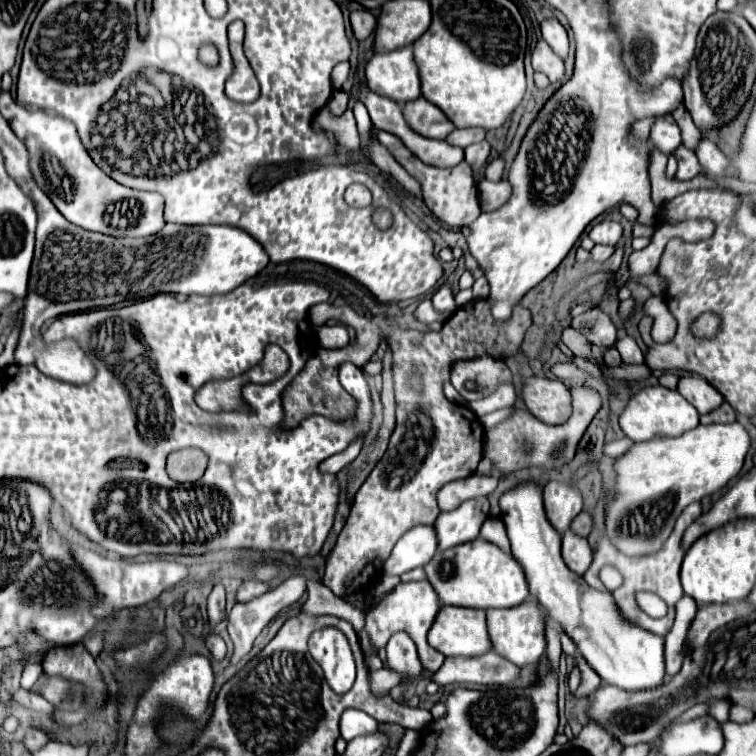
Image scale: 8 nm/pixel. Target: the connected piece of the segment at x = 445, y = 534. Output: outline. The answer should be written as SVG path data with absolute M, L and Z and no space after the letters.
M488 498L466 500L456 510L442 512L434 524L438 534L438 550L446 550L476 538L480 526L488 518L482 506L488 506Z

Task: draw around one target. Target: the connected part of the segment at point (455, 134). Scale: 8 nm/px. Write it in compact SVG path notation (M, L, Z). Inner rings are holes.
M456 128L456 130L452 130L452 132L448 134L446 142L452 144L452 146L466 148L466 146L470 146L470 144L474 144L474 142L484 140L484 136L486 136L486 130L482 130L482 128L462 128L462 130Z

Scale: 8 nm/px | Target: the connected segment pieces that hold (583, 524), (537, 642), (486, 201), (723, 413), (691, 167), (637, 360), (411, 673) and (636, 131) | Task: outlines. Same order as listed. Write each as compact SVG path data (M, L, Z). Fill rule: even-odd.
M580 512L580 516L574 518L574 522L572 522L570 528L578 536L588 536L592 532L592 526L594 526L594 518L588 512Z
M532 600L522 602L514 608L506 608L506 610L496 610L496 608L486 610L486 624L488 624L488 636L492 642L492 650L496 650L496 654L508 658L516 666L536 664L540 656L544 656L546 652L544 620L546 620L546 614Z
M482 180L478 184L480 190L480 208L484 212L492 212L498 210L500 206L504 206L512 194L512 186L508 180L500 180L500 182L490 182L490 180Z
M724 402L714 412L700 416L700 424L732 424L732 422L736 422L736 412L728 402Z
M678 146L678 150L674 150L672 156L678 160L678 172L674 176L676 180L686 182L686 180L692 180L694 176L704 172L700 162L698 162L698 158L696 158L696 154L692 150L688 150L684 146Z
M622 336L618 342L616 342L616 348L622 356L622 360L626 364L644 364L644 354L642 350L638 348L638 344L634 342L634 338L630 336Z
M398 632L388 640L386 662L388 662L390 670L394 670L402 676L402 682L400 682L402 686L408 686L408 684L416 682L424 672L424 668L418 660L416 646L410 640L410 636L404 634L404 632Z
M654 117L651 118L642 118L642 120L636 120L634 124L632 124L632 134L636 136L636 138L642 138L642 140L648 140L648 136L650 136L650 126L654 124Z

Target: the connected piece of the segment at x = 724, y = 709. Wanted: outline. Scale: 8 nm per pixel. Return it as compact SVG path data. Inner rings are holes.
M712 700L710 702L710 716L714 716L718 722L728 720L728 710L730 710L730 704L726 700Z

